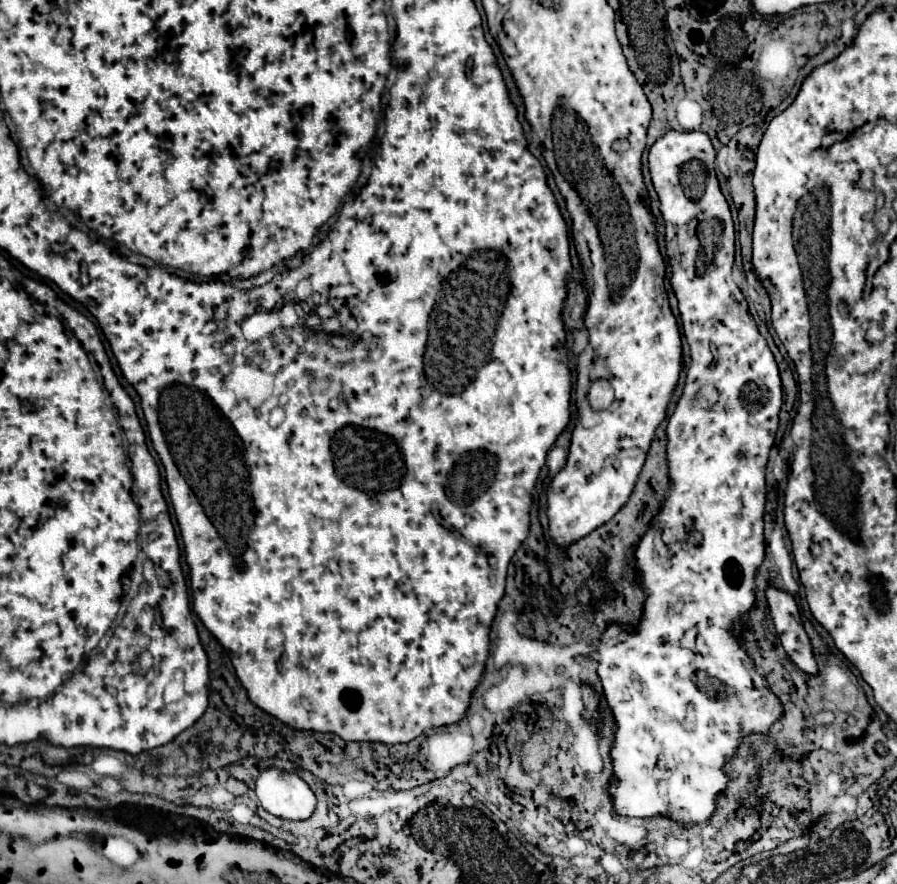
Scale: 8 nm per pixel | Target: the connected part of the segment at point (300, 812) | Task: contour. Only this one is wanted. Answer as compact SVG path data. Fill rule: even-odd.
M267 767L259 773L255 785L257 799L271 815L301 821L311 817L315 809L315 793L295 773Z

